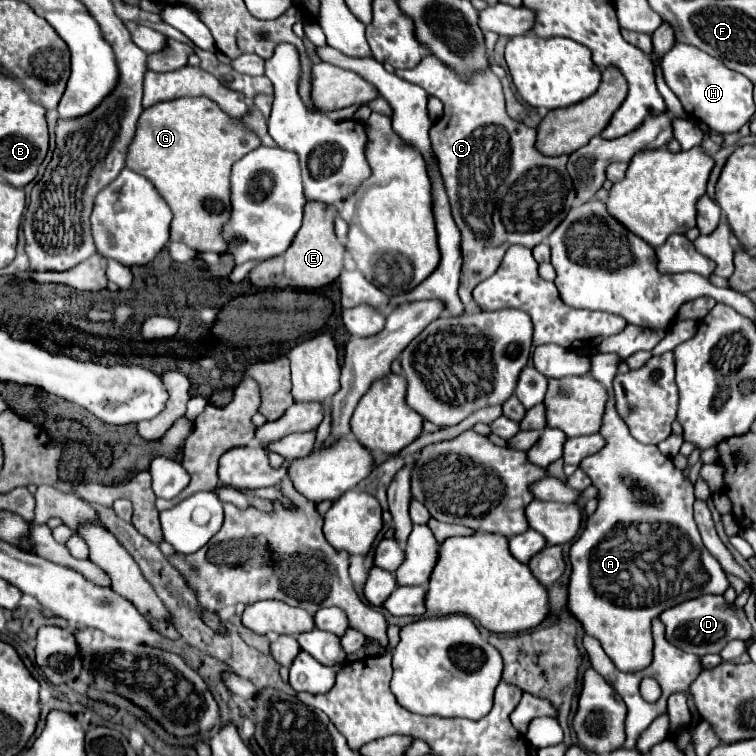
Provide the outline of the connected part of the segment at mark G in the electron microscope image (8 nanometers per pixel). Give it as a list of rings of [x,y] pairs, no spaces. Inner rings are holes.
[[[176,98],[166,102],[156,102],[146,108],[138,120],[136,136],[126,154],[126,168],[148,178],[164,202],[170,206],[174,218],[170,224],[170,242],[182,242],[196,252],[218,252],[224,254],[224,240],[220,228],[228,220],[230,198],[228,198],[228,176],[236,160],[246,156],[250,150],[258,148],[260,140],[238,120],[226,116],[218,104],[208,98]]]

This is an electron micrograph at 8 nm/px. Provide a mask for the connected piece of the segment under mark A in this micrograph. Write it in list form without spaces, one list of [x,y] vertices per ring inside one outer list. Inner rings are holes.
[[[616,354],[590,356],[588,376],[600,382],[608,392],[606,412],[602,416],[600,428],[600,436],[606,440],[606,444],[602,450],[592,456],[586,456],[580,462],[580,468],[590,476],[592,484],[598,488],[598,508],[590,516],[590,520],[586,520],[582,534],[570,546],[568,552],[572,572],[568,578],[566,608],[582,624],[588,636],[600,640],[604,652],[618,670],[636,672],[646,668],[652,660],[652,640],[648,640],[648,630],[652,620],[660,616],[660,612],[704,594],[724,594],[730,582],[726,578],[726,572],[720,568],[718,560],[704,548],[698,528],[694,524],[694,484],[656,446],[646,446],[634,440],[624,420],[620,420],[612,392],[616,362]]]

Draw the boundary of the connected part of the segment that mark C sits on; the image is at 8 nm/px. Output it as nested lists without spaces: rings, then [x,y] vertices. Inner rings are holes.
[[[426,56],[414,70],[400,70],[396,72],[396,76],[424,88],[428,94],[436,96],[444,104],[444,116],[432,124],[430,140],[452,206],[452,218],[462,238],[460,250],[464,262],[462,262],[458,296],[464,304],[468,304],[472,300],[474,286],[490,278],[498,270],[504,252],[512,244],[534,248],[536,244],[546,242],[548,236],[556,230],[556,226],[566,218],[566,212],[572,208],[576,200],[576,190],[566,170],[568,156],[548,158],[536,152],[534,148],[536,130],[512,120],[506,114],[500,80],[490,70],[472,74],[470,76],[472,80],[470,78],[462,80],[460,74],[456,74],[456,70],[452,70],[438,58]]]

